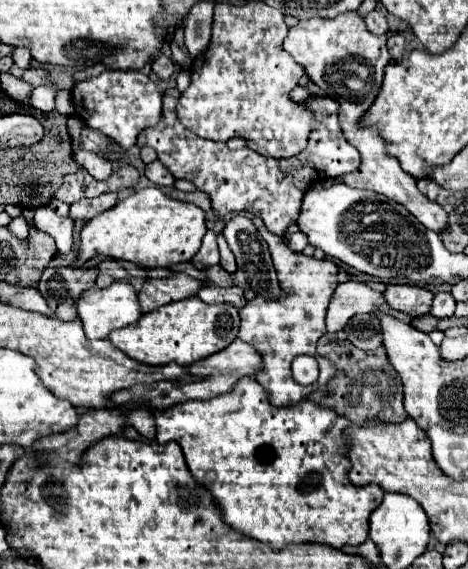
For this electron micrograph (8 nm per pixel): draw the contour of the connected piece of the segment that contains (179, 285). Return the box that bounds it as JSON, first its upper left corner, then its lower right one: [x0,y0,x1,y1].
[138,273,202,313]

